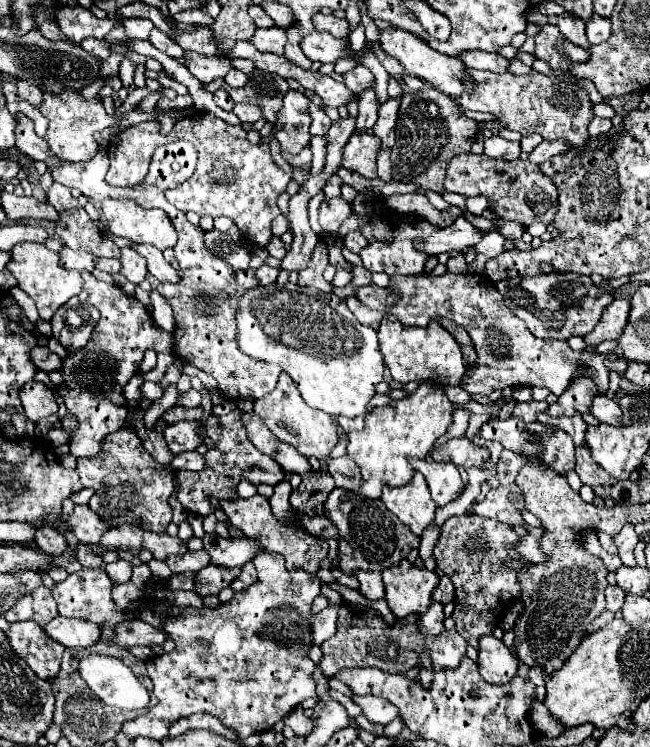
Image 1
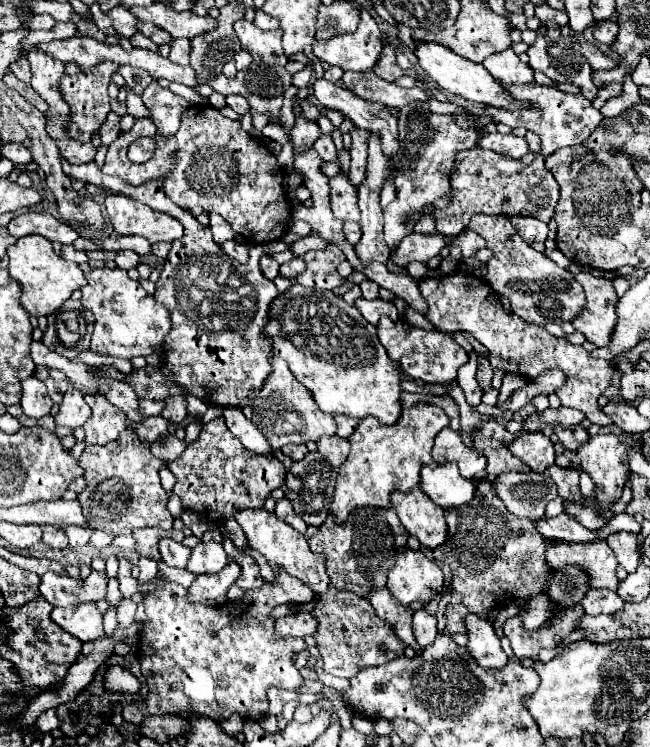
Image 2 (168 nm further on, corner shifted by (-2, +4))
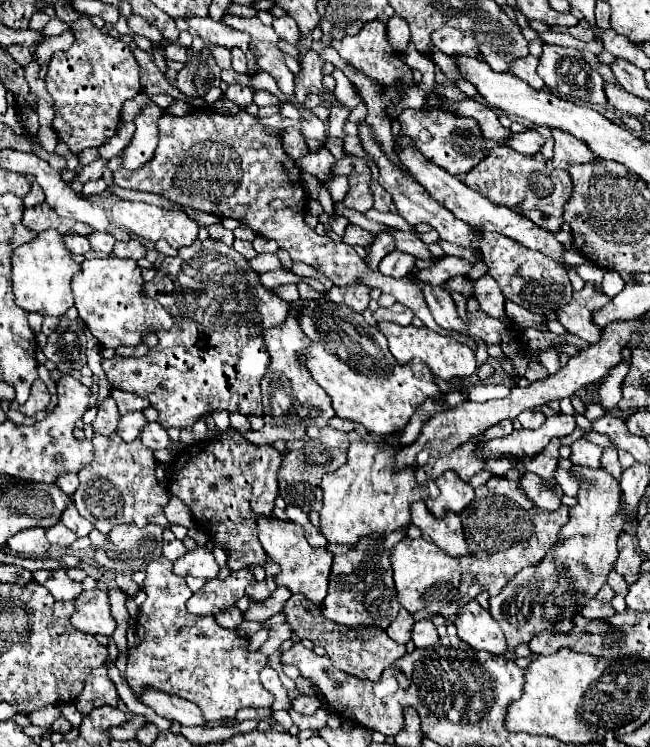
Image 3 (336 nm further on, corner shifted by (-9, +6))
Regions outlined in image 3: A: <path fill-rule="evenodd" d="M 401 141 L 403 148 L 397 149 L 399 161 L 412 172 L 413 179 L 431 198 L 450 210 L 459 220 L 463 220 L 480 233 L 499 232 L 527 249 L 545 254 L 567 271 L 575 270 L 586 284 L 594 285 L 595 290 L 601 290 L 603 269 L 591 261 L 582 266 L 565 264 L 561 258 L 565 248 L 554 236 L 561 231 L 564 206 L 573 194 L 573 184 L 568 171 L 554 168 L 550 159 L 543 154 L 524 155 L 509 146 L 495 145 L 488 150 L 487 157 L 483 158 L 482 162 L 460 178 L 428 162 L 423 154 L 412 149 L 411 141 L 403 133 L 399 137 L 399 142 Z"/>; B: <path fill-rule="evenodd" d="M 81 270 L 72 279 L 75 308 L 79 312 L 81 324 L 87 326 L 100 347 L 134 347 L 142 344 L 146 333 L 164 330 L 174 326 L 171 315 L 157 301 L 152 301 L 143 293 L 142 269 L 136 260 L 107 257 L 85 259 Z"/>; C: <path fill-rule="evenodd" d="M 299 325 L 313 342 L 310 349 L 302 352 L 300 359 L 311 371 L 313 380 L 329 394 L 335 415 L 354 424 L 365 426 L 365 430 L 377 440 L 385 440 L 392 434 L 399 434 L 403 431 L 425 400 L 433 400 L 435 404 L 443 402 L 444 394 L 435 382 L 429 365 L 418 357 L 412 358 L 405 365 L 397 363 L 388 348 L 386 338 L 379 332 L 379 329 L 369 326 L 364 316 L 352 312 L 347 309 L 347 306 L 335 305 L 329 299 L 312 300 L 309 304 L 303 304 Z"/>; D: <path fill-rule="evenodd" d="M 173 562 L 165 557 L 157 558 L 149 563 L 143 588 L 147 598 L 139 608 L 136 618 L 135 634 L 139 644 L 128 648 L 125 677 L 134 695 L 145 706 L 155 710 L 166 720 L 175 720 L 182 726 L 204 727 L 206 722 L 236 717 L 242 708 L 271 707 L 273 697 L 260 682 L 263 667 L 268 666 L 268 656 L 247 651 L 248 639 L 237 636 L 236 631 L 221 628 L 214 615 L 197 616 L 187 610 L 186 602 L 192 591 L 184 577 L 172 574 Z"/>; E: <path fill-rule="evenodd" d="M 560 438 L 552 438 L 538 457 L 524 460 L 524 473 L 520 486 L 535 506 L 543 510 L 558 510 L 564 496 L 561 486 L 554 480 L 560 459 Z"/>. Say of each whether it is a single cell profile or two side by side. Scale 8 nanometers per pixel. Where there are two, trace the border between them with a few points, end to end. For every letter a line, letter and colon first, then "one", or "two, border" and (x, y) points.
A: two, border (461, 178), (465, 184), (490, 201), (516, 210), (553, 234)
B: one
C: one
D: two, border (136, 695), (147, 685), (154, 686), (169, 694), (179, 695), (192, 702), (206, 721)
E: two, border (526, 472), (536, 473), (547, 480), (553, 479)

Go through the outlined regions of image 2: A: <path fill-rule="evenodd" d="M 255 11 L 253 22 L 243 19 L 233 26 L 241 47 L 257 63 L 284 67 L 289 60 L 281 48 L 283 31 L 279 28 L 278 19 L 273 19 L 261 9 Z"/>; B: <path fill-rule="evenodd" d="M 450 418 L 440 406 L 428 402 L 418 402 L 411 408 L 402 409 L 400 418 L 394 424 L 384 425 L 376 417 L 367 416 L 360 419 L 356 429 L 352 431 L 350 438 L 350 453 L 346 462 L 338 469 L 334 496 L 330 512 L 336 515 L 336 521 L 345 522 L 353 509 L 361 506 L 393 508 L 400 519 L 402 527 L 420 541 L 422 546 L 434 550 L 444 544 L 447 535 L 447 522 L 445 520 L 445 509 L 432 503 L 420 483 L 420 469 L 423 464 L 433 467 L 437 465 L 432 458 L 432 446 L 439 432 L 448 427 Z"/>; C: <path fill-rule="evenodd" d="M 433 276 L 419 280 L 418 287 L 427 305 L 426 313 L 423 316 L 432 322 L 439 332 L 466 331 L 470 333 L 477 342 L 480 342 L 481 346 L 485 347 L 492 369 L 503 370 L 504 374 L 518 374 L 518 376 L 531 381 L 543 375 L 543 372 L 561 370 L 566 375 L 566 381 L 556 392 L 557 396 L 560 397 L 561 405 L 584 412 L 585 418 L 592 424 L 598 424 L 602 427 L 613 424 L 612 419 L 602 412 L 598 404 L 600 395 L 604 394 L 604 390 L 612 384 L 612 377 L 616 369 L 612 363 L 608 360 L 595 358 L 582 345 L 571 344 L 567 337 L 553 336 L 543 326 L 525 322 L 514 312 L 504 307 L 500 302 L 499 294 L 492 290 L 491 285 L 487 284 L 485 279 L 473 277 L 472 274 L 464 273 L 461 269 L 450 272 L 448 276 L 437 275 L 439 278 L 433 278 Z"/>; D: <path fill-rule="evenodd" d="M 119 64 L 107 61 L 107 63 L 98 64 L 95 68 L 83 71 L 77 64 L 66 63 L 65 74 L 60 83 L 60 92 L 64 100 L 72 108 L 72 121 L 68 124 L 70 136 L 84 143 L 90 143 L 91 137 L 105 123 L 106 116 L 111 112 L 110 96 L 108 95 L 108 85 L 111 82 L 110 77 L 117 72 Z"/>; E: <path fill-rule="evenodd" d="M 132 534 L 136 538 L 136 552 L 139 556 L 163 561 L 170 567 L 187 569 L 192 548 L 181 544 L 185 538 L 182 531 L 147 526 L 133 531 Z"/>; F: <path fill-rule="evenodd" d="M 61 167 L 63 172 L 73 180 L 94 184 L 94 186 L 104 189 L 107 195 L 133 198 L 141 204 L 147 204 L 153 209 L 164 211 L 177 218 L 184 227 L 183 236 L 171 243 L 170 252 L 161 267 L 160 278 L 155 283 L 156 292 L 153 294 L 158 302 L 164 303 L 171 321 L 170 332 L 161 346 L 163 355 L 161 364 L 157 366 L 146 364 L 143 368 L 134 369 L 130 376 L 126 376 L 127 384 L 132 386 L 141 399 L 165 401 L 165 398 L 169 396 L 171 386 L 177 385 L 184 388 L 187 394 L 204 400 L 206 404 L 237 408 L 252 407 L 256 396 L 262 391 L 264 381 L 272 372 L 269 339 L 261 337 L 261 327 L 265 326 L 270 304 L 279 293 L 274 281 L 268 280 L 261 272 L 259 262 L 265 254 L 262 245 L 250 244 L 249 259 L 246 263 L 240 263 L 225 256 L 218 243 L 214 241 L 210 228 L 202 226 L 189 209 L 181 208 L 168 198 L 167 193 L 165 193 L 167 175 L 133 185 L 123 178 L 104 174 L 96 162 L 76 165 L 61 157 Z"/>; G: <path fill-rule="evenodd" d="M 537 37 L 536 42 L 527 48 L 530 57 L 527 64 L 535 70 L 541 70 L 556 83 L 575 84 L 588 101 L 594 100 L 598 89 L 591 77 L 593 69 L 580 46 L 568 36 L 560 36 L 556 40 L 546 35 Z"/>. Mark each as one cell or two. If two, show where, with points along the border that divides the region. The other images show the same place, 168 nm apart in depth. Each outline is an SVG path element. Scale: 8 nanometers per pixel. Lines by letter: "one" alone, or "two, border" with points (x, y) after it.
A: two, border (253, 23), (261, 29), (278, 28)
B: two, border (418, 486), (416, 485), (409, 490), (394, 490), (389, 495), (391, 506)
C: one
D: one
E: two, border (180, 543), (171, 538), (164, 538), (158, 544), (161, 560)
F: one
G: one

